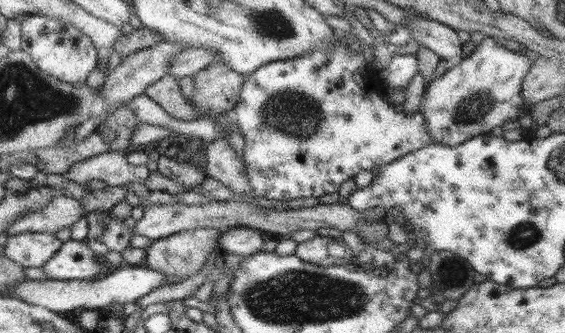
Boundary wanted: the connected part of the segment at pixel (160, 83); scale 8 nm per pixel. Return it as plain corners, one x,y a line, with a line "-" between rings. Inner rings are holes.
167,73
152,82
144,93
173,118
191,121
200,118
192,103
181,97
180,87
178,80

